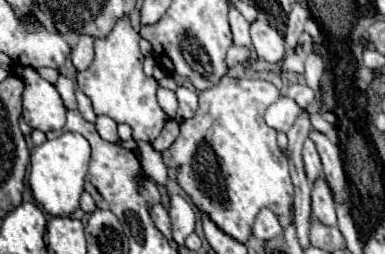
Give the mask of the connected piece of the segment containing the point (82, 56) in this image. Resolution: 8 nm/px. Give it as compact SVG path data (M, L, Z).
M80 35L76 47L72 49L72 63L78 71L84 71L90 67L94 59L94 39L90 35Z

